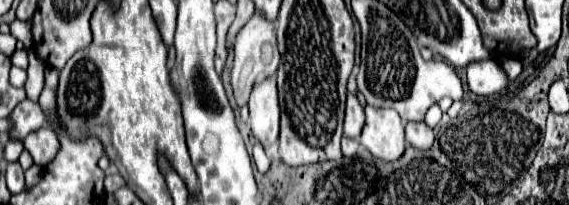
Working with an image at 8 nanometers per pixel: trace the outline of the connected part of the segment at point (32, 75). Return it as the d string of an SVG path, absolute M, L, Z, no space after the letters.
M31 50L29 52L29 68L27 68L27 82L25 82L25 92L27 92L27 98L37 102L39 100L39 94L41 94L41 88L45 86L45 64L41 62L41 58Z

